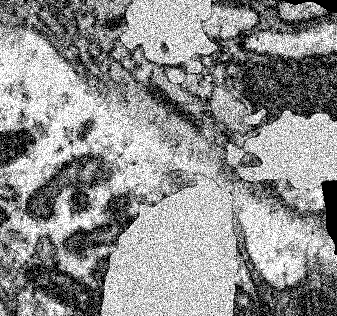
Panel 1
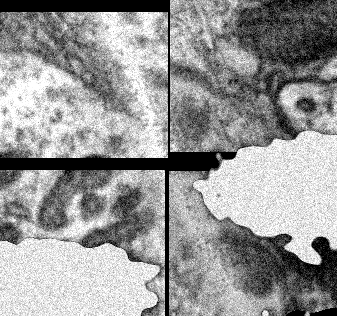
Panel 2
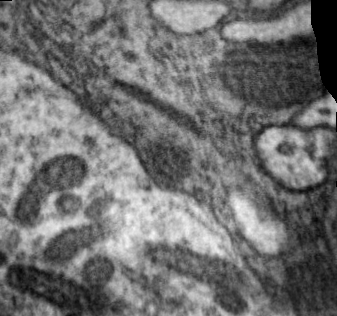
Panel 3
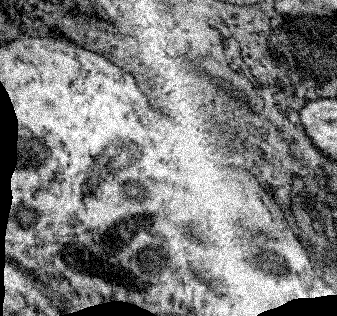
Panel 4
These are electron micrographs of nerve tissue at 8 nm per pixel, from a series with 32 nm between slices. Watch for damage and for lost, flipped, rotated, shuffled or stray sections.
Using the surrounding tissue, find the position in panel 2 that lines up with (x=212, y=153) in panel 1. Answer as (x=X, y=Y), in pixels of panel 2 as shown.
(x=225, y=101)

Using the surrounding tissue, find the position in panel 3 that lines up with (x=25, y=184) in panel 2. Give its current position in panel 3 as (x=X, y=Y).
(x=1, y=180)

